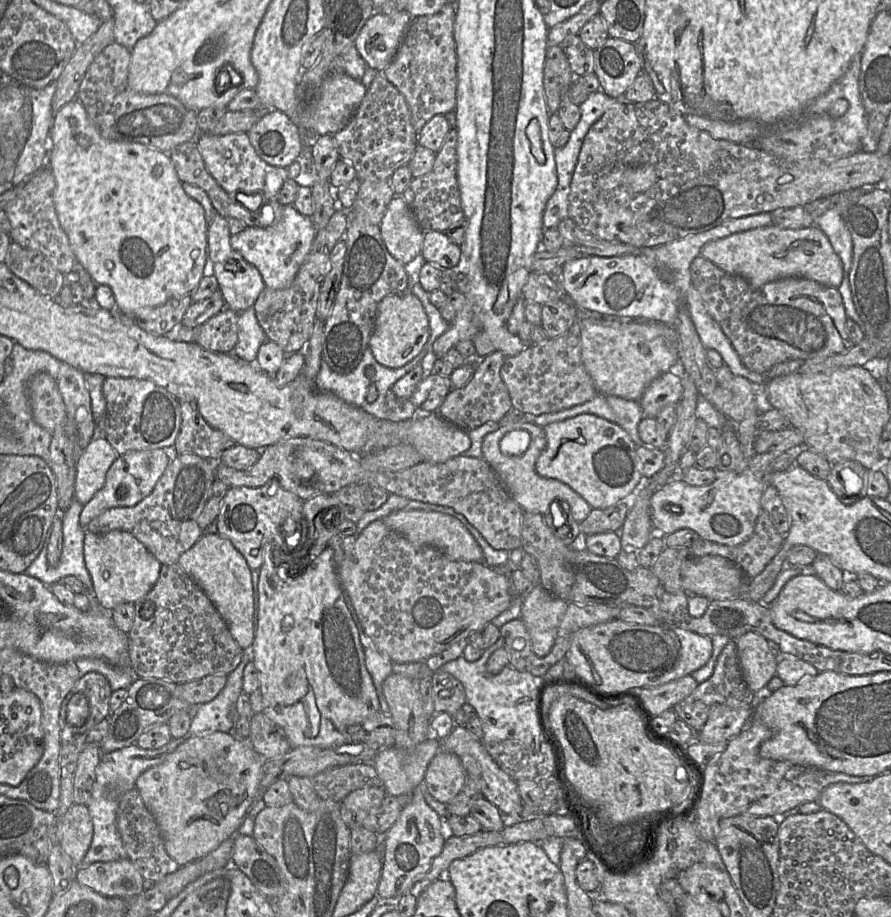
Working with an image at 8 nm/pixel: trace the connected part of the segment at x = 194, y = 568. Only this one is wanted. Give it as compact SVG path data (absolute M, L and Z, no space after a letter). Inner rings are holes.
M203 533L178 559L179 565L201 587L226 621L239 646L250 651L255 637L252 570L232 542L219 533Z

